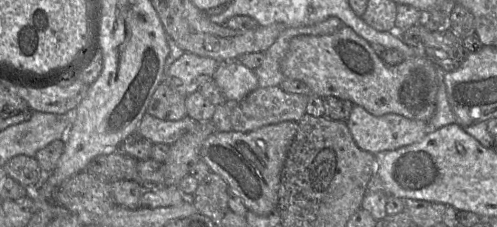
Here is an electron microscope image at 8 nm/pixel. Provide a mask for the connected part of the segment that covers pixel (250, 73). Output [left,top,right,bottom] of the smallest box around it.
[213,61,258,102]

